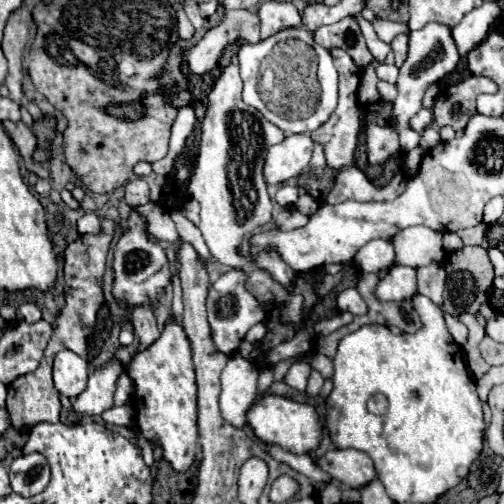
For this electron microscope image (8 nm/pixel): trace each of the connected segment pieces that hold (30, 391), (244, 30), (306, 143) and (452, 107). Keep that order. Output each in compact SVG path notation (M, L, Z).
M44 359L40 362L34 373L26 373L18 379L14 379L8 385L8 399L6 399L6 409L10 415L10 423L14 429L22 429L22 427L34 427L36 423L48 421L48 423L58 423L60 421L60 395L54 387L52 377L52 366Z
M250 9L226 11L220 25L206 31L206 35L184 53L190 71L196 75L210 73L216 67L222 51L234 41L244 43L260 41L260 17L256 11Z
M288 135L282 143L272 145L264 163L264 179L268 185L282 185L284 181L298 177L312 157L310 135Z
M468 77L462 83L448 87L436 97L432 107L434 121L444 127L450 125L454 131L464 131L468 121L476 115L476 97L480 93L496 93L496 83L488 77Z

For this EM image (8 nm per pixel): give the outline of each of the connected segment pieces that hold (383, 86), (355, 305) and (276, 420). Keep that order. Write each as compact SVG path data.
M379 80L377 89L378 93L380 93L380 97L382 97L382 101L394 101L394 99L396 99L395 85L390 85L390 83Z
M344 289L338 295L338 307L340 311L350 311L352 315L364 315L364 311L368 311L358 289Z
M264 395L260 397L246 413L248 425L254 429L254 435L268 443L268 445L280 445L296 455L310 453L320 445L320 435L322 435L322 425L318 419L318 413L314 411L312 405L296 403L292 399L286 399L282 395Z

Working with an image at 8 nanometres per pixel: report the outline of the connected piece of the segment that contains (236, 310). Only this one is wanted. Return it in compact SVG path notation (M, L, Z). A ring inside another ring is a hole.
M228 271L224 273L208 291L208 323L212 329L212 339L216 343L218 351L224 351L226 355L232 355L240 341L244 339L246 331L254 327L256 323L266 319L266 309L262 309L262 303L256 301L256 297L246 289L248 275L244 271Z

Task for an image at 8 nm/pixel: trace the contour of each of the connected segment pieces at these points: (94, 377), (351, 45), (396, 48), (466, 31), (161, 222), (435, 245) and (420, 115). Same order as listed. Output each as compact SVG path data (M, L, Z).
M108 361L102 369L96 369L88 379L86 391L74 399L74 411L82 415L102 415L110 409L114 405L114 389L120 371L124 371L120 361Z
M344 17L334 25L320 27L320 31L314 35L314 41L326 49L344 49L354 59L358 69L366 69L374 61L354 17Z
M398 35L392 43L390 43L394 57L396 57L396 65L400 67L404 63L404 59L408 57L408 35Z
M484 1L482 7L476 7L474 11L470 11L452 29L452 37L454 37L454 43L458 47L458 53L468 55L474 47L478 47L486 39L494 19L500 15L502 15L500 1Z
M144 203L134 207L134 211L144 219L144 223L148 225L150 235L154 235L160 241L176 241L178 233L176 233L176 225L170 219L170 215L166 211L162 211L156 203Z
M412 227L400 231L394 239L396 249L396 263L410 265L410 267L424 267L432 261L444 259L442 249L442 235L428 227Z
M422 107L414 117L412 117L412 129L416 131L424 131L428 125L432 123L432 111Z

